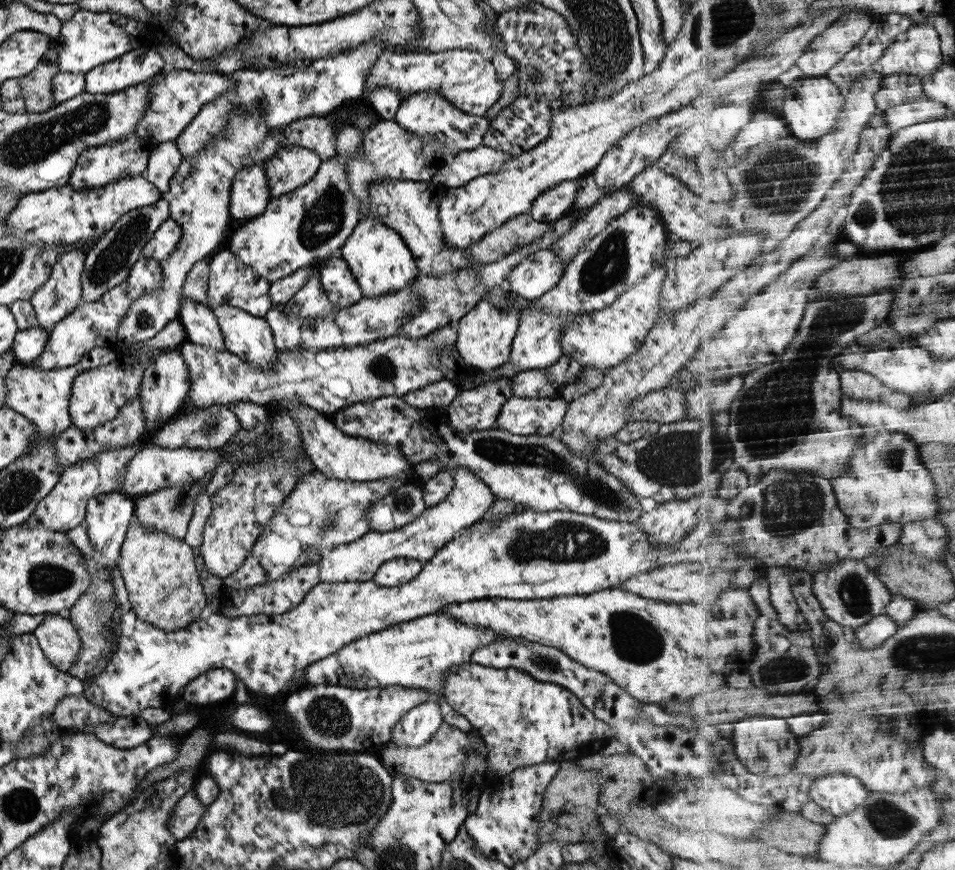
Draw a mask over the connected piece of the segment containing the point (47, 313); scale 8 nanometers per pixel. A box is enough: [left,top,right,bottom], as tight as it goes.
[28,251,84,331]

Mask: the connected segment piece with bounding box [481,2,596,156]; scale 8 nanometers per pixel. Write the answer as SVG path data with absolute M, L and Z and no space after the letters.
M533 2L519 9L499 13L492 27L504 42L505 54L518 62L515 76L519 93L511 104L502 108L488 122L481 145L517 156L529 152L547 138L553 109L579 106L594 94L596 86L576 36L557 12Z

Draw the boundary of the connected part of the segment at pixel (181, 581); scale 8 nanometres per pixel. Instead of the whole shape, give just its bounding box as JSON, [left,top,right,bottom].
[116,521,206,632]

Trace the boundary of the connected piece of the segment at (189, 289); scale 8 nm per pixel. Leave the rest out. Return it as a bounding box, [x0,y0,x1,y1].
[181,231,229,306]

